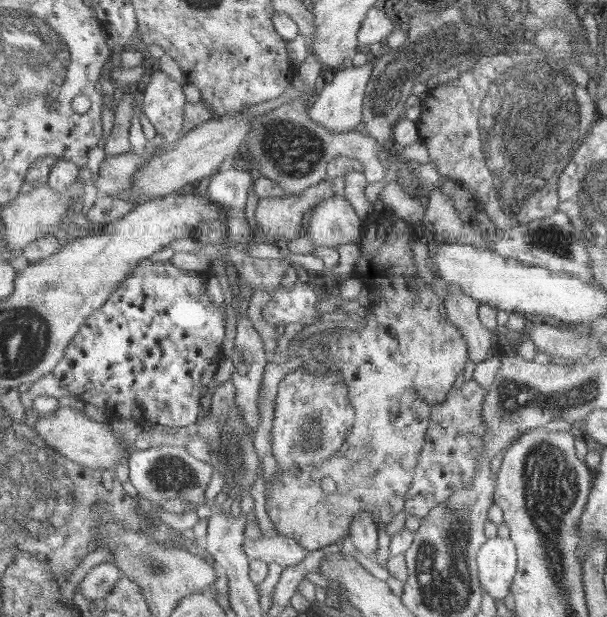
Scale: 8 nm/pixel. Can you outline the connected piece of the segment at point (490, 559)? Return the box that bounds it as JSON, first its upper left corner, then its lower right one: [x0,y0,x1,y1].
[478,538,518,600]

